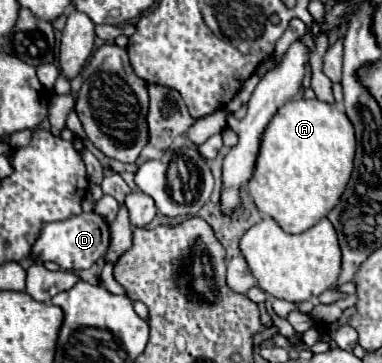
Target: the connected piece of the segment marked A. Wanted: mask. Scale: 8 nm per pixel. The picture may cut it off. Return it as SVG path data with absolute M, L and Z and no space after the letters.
M318 99L288 101L270 119L262 135L252 177L246 183L248 193L254 199L254 205L258 207L260 213L272 217L286 233L302 233L310 229L320 219L324 219L328 211L332 211L332 207L338 203L340 195L344 193L344 187L352 173L354 147L356 147L354 127L338 105L328 105Z

